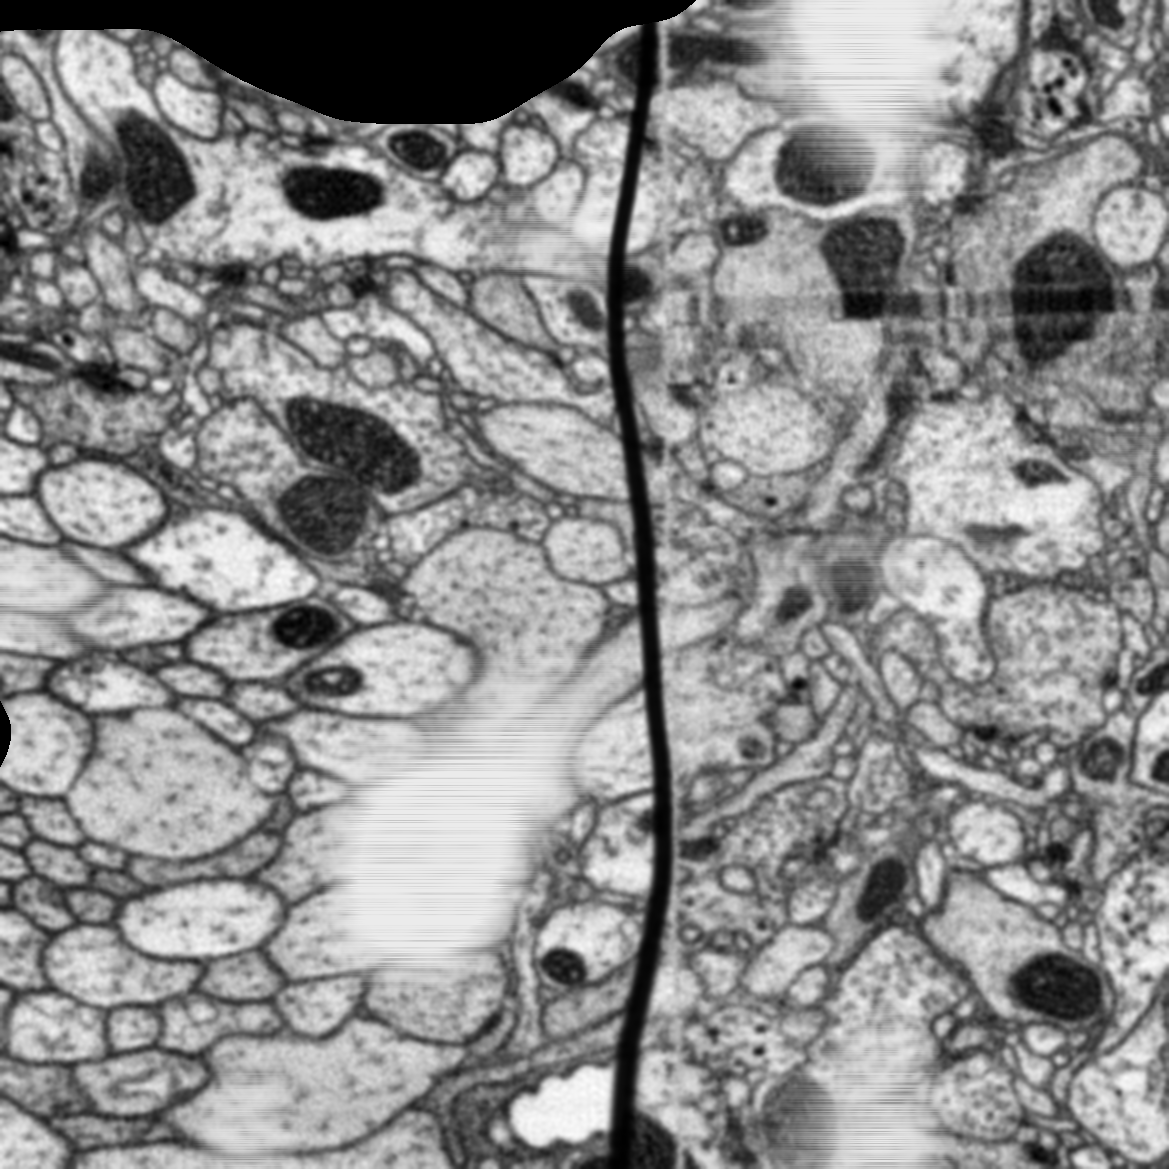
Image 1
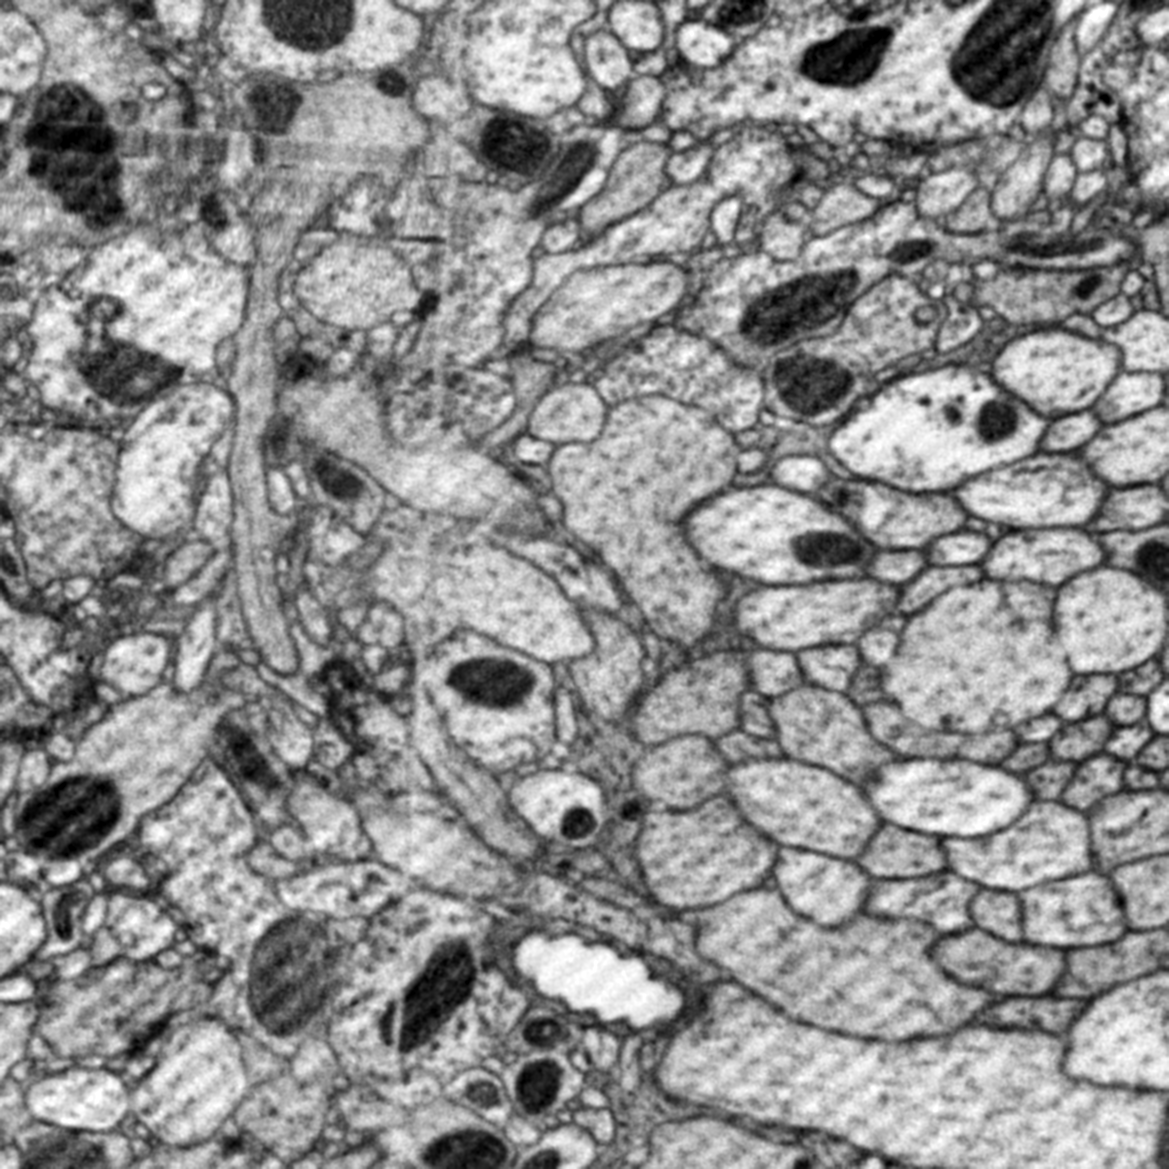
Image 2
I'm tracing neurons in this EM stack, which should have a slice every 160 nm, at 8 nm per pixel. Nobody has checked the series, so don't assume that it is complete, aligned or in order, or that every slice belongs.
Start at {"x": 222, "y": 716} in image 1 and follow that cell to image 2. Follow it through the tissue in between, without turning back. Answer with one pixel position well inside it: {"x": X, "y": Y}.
{"x": 916, "y": 596}

